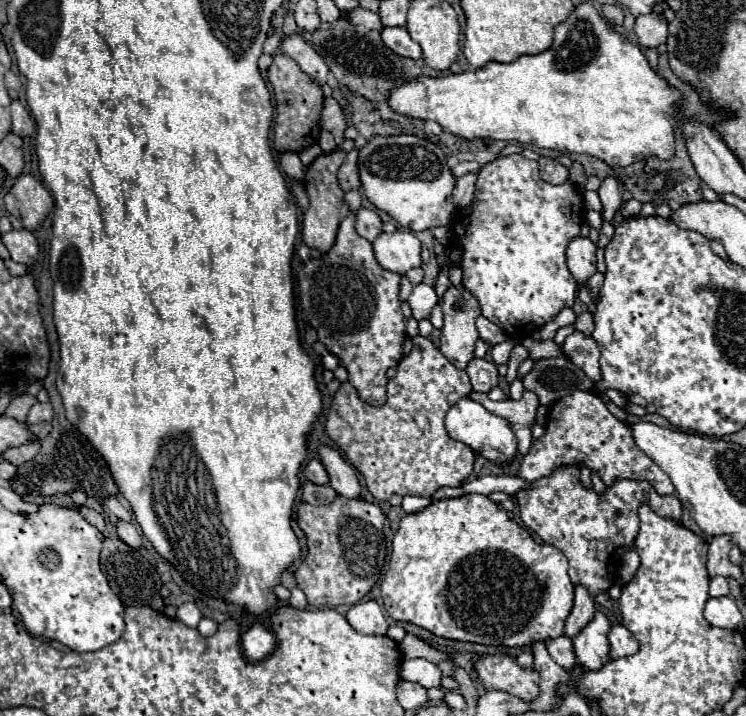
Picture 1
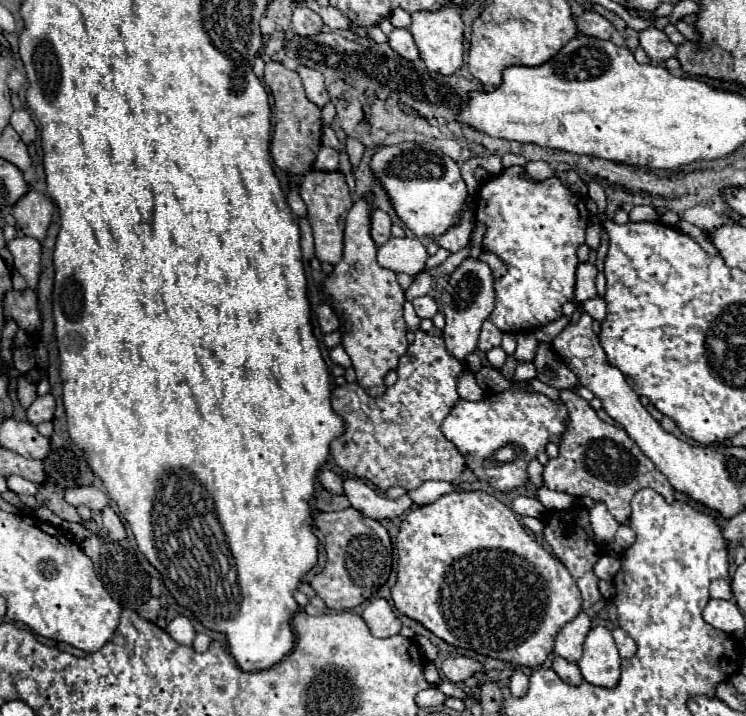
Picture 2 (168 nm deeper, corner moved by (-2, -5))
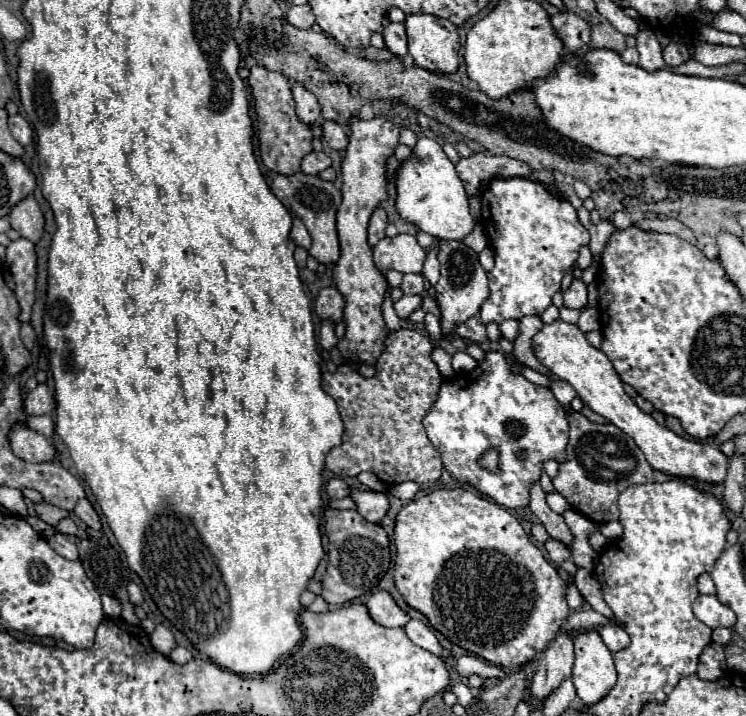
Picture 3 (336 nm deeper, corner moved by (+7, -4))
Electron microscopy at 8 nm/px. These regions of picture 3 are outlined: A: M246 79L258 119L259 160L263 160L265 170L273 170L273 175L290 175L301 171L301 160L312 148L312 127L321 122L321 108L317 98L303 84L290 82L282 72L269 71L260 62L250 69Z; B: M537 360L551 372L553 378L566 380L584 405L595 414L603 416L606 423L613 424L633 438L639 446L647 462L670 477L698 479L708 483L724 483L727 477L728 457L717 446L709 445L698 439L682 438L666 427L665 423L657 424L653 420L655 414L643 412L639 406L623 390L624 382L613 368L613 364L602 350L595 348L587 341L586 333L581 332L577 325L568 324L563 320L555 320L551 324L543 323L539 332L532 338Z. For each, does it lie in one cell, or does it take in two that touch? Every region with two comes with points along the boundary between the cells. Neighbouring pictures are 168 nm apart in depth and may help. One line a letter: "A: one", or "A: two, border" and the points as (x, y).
A: two, border (291, 82), (290, 86), (296, 116), (311, 127)
B: one

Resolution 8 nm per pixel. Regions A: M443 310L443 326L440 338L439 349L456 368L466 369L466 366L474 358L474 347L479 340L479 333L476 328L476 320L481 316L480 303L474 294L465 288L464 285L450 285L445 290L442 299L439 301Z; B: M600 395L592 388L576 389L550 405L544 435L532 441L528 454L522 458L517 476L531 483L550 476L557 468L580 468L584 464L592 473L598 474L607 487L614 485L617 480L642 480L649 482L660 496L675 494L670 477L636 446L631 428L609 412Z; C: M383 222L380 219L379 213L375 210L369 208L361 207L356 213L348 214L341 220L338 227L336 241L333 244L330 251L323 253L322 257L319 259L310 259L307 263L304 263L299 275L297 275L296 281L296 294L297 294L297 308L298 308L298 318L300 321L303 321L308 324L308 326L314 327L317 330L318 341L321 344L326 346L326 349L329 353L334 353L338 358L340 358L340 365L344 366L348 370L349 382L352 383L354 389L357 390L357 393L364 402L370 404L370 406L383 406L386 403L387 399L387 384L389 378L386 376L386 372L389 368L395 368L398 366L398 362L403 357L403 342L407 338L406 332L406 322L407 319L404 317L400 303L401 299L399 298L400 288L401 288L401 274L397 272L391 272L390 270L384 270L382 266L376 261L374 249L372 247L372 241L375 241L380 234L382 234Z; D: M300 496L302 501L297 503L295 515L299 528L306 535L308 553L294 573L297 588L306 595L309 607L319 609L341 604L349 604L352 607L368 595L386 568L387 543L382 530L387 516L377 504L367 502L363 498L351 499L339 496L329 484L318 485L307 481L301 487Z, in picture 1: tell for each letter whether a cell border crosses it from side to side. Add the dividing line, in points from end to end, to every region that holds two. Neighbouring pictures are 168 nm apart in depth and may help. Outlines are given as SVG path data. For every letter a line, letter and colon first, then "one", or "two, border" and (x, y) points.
A: one
B: one
C: two, border (355, 213), (355, 230), (371, 242)
D: two, border (338, 496), (329, 503), (321, 505), (302, 501)

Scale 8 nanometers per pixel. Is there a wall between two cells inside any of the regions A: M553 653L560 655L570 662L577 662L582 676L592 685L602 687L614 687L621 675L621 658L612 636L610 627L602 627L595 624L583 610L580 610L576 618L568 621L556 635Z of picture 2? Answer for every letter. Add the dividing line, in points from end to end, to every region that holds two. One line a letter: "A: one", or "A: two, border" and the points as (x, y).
A: two, border (594, 623), (585, 636), (582, 643), (581, 657), (577, 662)

